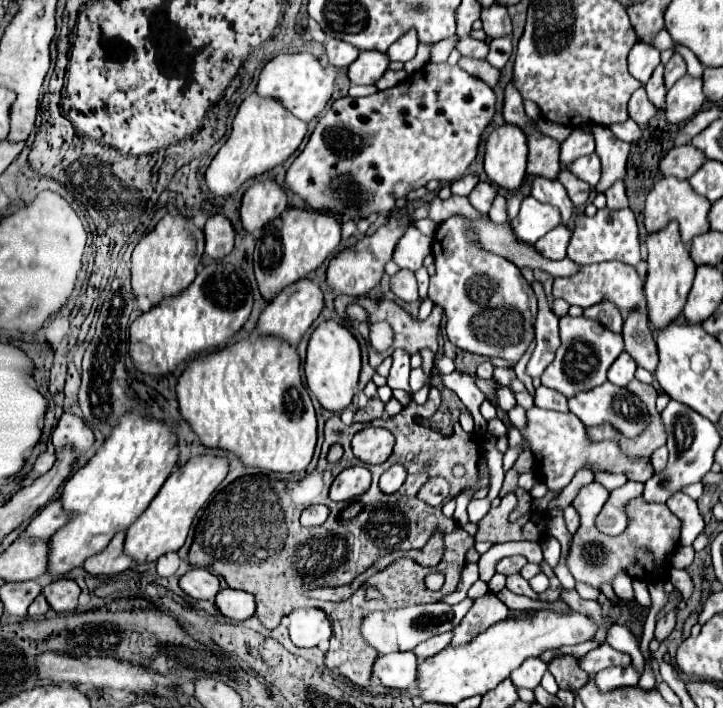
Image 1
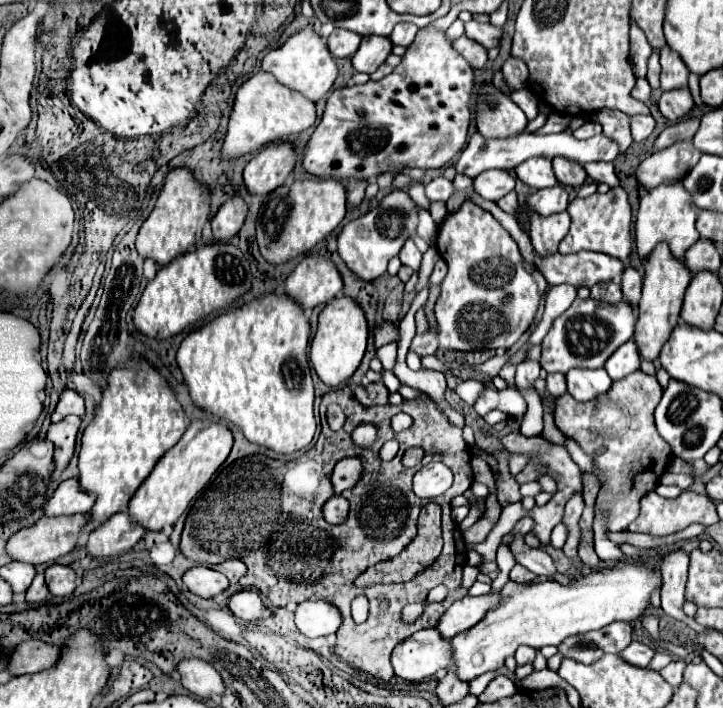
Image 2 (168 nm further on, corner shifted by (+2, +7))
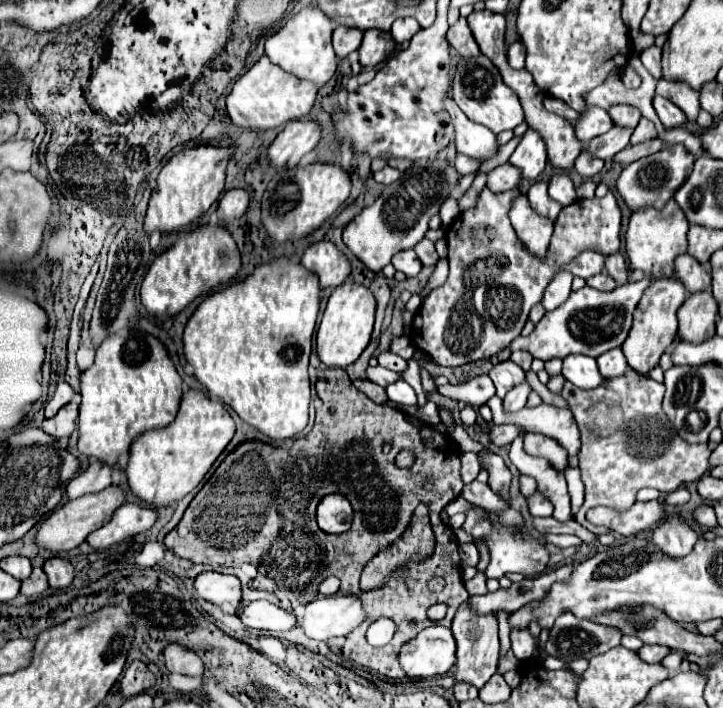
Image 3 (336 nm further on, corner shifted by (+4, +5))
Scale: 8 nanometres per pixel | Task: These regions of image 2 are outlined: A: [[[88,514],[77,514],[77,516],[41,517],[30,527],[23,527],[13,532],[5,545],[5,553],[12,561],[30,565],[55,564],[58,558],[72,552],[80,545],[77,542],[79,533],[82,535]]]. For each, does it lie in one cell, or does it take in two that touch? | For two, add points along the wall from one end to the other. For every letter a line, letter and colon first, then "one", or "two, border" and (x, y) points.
A: one

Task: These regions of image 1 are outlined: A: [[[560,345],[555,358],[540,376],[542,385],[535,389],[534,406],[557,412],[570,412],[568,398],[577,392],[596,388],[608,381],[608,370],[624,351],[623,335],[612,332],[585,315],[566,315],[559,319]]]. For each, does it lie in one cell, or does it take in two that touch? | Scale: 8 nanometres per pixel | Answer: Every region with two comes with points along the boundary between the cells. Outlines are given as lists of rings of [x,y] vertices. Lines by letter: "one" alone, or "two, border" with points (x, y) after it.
A: two, border (541, 385), (558, 390), (567, 399)

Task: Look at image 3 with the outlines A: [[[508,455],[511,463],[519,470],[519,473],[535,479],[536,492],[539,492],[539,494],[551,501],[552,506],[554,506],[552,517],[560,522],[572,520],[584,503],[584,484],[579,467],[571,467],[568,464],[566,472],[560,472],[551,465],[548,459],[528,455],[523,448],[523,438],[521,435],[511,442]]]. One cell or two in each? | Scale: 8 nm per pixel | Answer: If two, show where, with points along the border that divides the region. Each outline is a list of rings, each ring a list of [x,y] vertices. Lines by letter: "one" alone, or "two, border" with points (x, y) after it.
A: two, border (564, 472), (568, 494), (572, 516)

